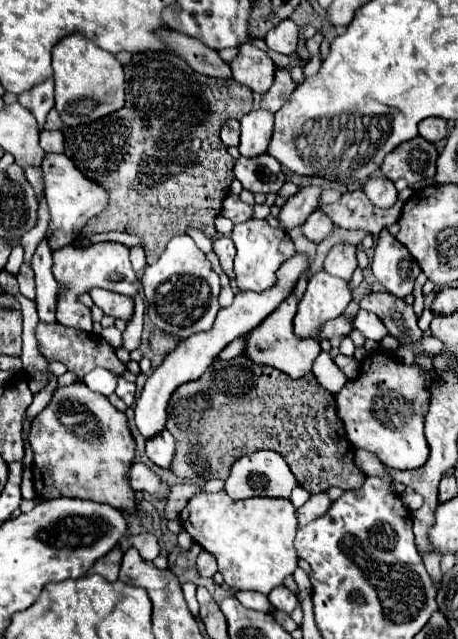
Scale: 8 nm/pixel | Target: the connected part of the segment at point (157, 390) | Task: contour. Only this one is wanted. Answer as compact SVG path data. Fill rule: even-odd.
M296 252L290 260L286 260L280 268L278 268L278 280L276 284L262 292L262 294L252 294L252 292L242 292L238 290L234 294L234 302L228 306L228 308L220 308L218 316L216 316L216 322L212 326L212 330L208 332L198 332L186 340L180 342L180 346L170 354L166 356L166 360L152 372L152 376L148 376L146 380L146 386L136 402L136 408L134 408L134 422L136 422L136 428L138 432L144 436L144 438L154 438L156 434L162 432L162 428L166 426L166 418L168 418L168 402L174 394L174 390L186 382L192 382L196 378L200 378L208 368L210 364L214 364L214 360L218 358L218 354L238 336L244 336L246 332L254 330L258 324L264 322L266 316L270 316L288 296L290 292L294 290L298 278L308 270L308 256L302 254L302 252Z

